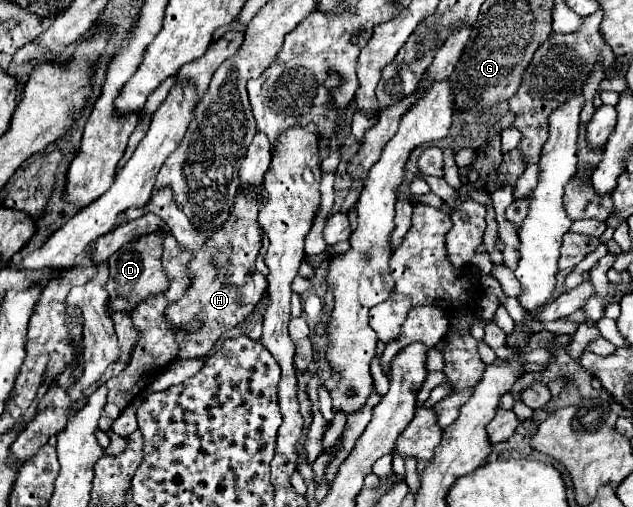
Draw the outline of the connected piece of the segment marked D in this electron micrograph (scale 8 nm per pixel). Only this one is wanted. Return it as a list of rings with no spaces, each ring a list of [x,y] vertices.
[[[163,229],[157,233],[149,233],[149,237],[141,237],[141,241],[133,241],[133,245],[121,247],[117,253],[109,257],[109,281],[105,289],[109,291],[109,311],[133,311],[137,303],[147,299],[153,293],[163,293],[167,289],[169,277],[161,265],[163,253]]]

